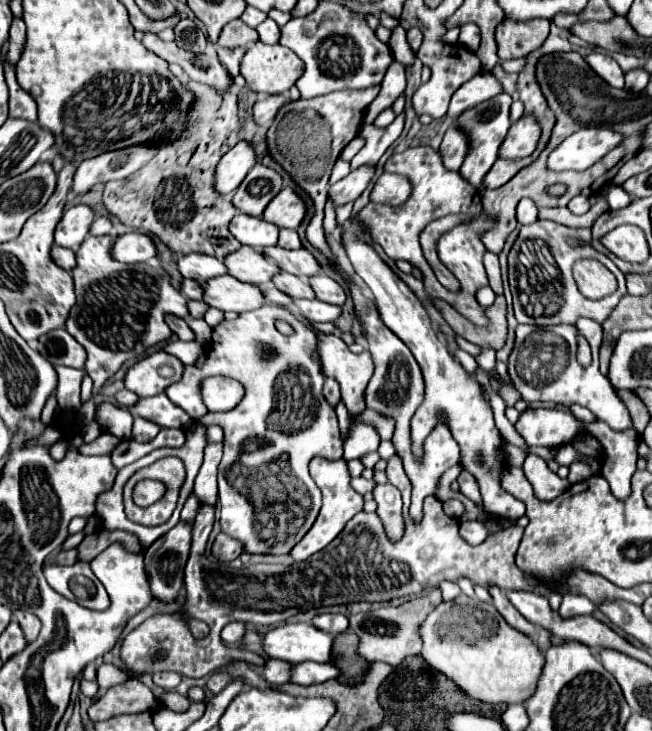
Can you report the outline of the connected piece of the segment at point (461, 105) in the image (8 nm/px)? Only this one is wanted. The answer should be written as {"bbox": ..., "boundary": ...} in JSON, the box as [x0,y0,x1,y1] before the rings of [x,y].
{"bbox":[449,71,505,119],"boundary":[[[481,71],[477,77],[473,77],[473,81],[467,81],[465,85],[461,85],[461,89],[457,89],[457,93],[453,95],[453,101],[449,105],[449,117],[457,119],[463,111],[473,109],[489,99],[493,99],[495,95],[501,95],[505,89],[503,85],[495,79],[495,75],[491,71]]]}

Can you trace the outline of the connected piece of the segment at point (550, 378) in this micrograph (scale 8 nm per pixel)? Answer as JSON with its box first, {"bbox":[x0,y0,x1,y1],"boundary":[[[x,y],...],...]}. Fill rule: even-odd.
{"bbox":[509,317,633,429],"boundary":[[[581,317],[575,325],[553,325],[553,327],[533,327],[519,325],[513,353],[509,357],[509,379],[525,401],[553,401],[559,405],[579,403],[587,407],[597,419],[605,421],[611,429],[633,427],[627,405],[619,399],[617,391],[611,387],[609,379],[599,371],[599,345],[601,345],[601,323]],[[577,337],[585,337],[593,361],[583,367],[577,361]]]}

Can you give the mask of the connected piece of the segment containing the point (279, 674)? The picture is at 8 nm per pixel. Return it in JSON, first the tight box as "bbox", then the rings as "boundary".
{"bbox":[263,659,293,685],"boundary":[[[267,659],[265,661],[265,671],[263,677],[267,683],[275,683],[275,685],[283,685],[291,681],[291,669],[293,665],[281,659]]]}

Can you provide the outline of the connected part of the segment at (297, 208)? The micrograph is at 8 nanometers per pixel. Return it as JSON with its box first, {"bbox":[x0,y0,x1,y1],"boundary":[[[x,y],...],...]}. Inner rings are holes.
{"bbox":[265,187,307,229],"boundary":[[[285,187],[265,209],[265,219],[285,227],[285,229],[297,229],[301,221],[305,219],[307,207],[301,195],[293,187]]]}

